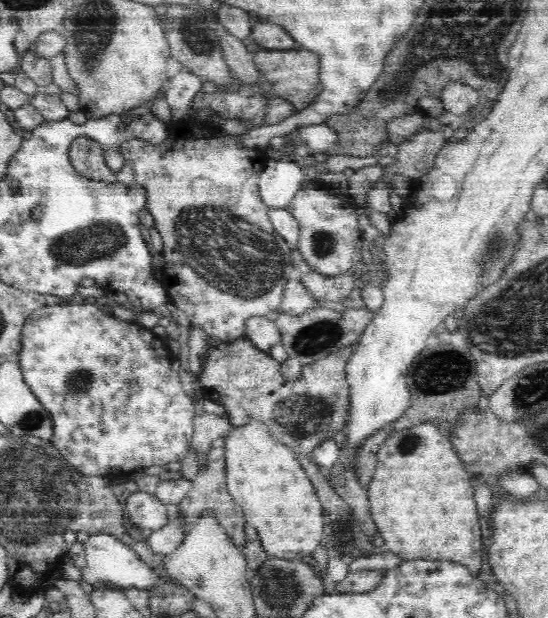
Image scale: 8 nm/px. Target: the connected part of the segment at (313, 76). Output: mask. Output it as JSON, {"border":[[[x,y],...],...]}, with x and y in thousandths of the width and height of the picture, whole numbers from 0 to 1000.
{"border":[[[476,79],[462,86],[467,110],[485,123],[500,139],[498,149],[487,150],[489,159],[515,159],[536,172],[540,181],[553,180],[580,155],[586,139],[582,128],[584,99],[573,84],[558,91],[558,81],[487,81]]]}

